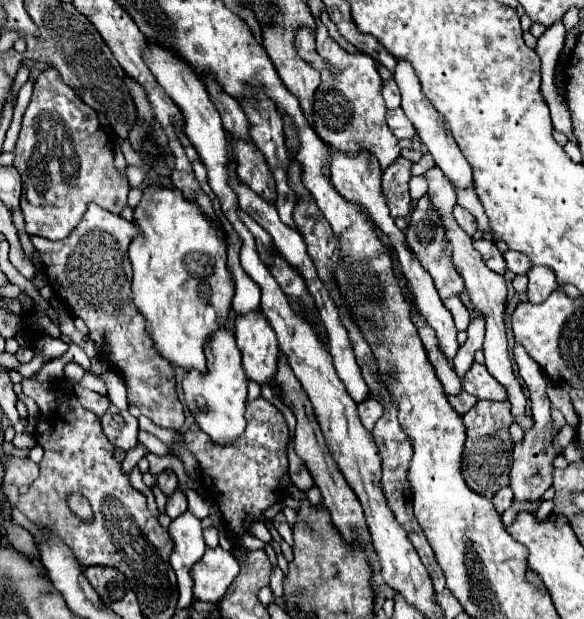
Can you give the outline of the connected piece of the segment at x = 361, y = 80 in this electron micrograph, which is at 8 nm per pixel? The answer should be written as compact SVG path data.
M316 20L316 24L318 24L316 50L326 60L326 64L336 72L332 70L322 72L322 82L314 94L312 128L332 150L344 152L348 156L356 156L360 154L360 150L368 150L378 158L380 168L386 170L400 156L400 146L384 122L386 106L380 94L382 78L376 70L376 64L368 54L348 54L328 34L326 26L320 20Z

